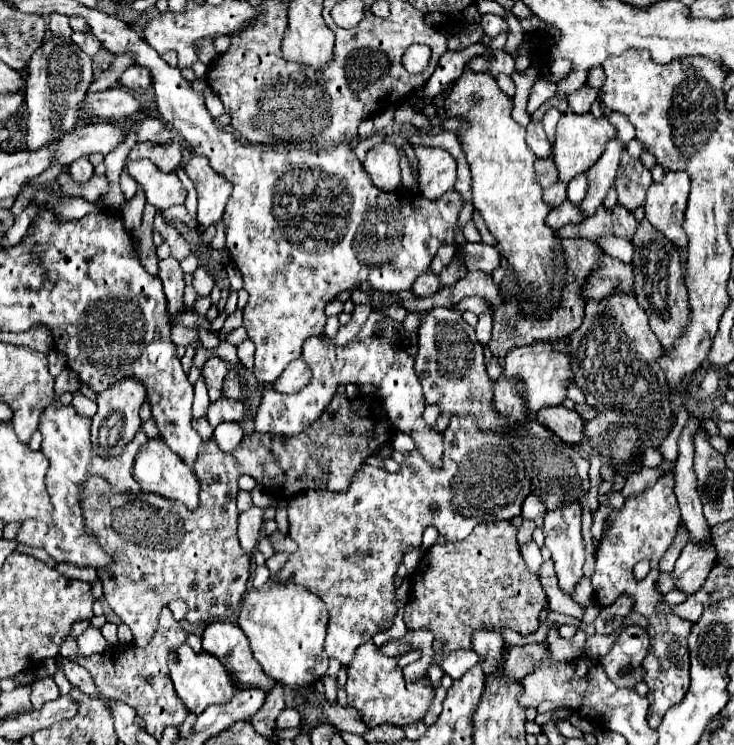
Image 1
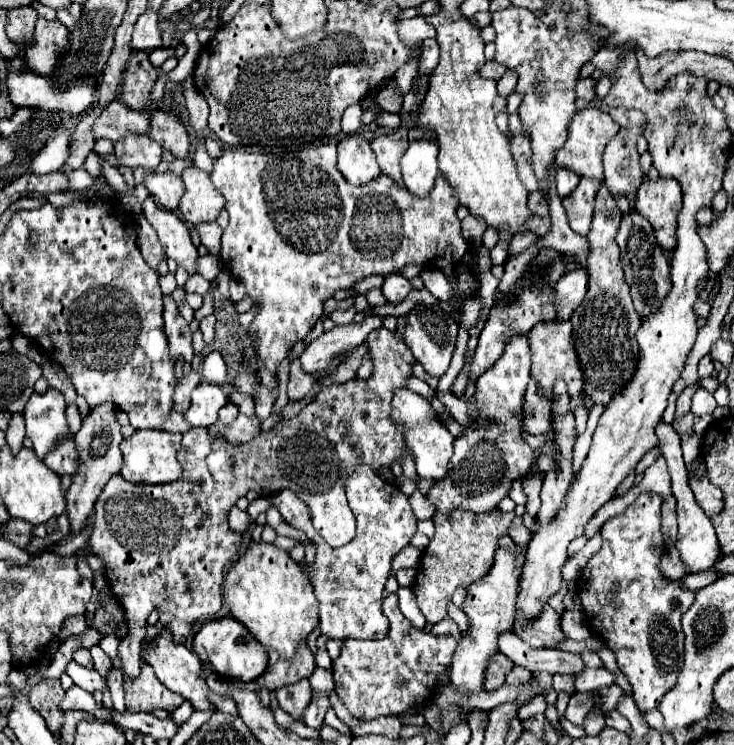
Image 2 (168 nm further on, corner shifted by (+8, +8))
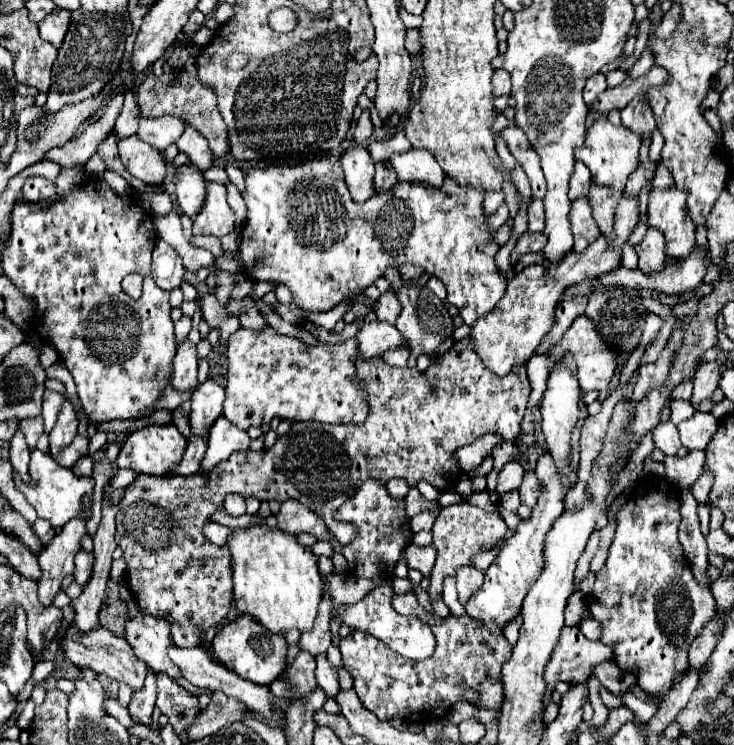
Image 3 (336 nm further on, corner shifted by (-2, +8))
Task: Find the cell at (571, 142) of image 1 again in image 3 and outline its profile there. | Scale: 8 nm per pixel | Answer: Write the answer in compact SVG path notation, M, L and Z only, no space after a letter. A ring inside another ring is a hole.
M600 117L588 129L586 143L580 149L576 149L574 157L590 169L590 173L598 185L608 185L618 191L624 191L628 175L632 171L636 171L636 167L638 167L640 145L642 145L642 137L638 133L632 133L626 127L614 127L606 117Z

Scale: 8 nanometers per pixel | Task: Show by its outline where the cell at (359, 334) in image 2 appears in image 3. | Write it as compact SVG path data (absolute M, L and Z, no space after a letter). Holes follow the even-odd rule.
M372 321L358 333L358 351L366 361L392 349L410 349L410 345L406 337L390 323Z

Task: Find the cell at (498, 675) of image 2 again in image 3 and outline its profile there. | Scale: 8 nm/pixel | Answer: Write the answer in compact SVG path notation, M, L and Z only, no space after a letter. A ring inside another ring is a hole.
M414 591L394 593L392 607L400 615L416 615L432 627L436 635L436 651L430 659L414 663L412 659L402 659L398 653L390 651L390 647L382 645L380 639L366 635L364 631L352 631L348 637L340 639L340 653L344 669L354 679L354 691L360 697L362 705L378 715L378 719L388 721L400 717L408 723L428 725L444 719L450 707L462 701L464 689L474 689L480 695L476 703L478 709L498 709L504 693L502 693L502 679L500 669L512 655L512 645L502 635L500 627L494 623L478 623L468 615L456 617L438 617L426 613Z

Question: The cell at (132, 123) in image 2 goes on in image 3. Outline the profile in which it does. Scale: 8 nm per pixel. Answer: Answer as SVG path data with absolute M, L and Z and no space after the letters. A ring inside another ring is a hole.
M166 115L166 117L158 117L158 119L140 119L140 129L138 129L138 137L144 143L150 143L152 147L158 147L160 151L164 151L168 145L176 143L178 137L184 133L186 123L178 117Z

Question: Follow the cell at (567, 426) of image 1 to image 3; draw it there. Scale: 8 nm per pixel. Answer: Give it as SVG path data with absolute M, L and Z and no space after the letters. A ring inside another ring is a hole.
M534 355L528 361L526 369L528 369L528 379L530 379L530 385L532 385L532 393L530 393L530 403L528 403L524 421L522 421L522 433L532 433L534 431L534 417L538 413L542 395L546 391L546 381L548 381L548 373L550 373L550 359Z

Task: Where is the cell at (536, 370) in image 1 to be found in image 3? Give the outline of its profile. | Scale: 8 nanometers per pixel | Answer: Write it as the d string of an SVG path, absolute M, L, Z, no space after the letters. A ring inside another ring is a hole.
M580 315L572 327L566 331L564 339L550 351L550 359L560 359L562 355L572 353L578 365L578 379L580 379L580 389L582 391L602 391L608 387L616 367L618 367L618 351L610 351L610 345L606 341L602 341L602 335L596 331L594 323L586 317Z

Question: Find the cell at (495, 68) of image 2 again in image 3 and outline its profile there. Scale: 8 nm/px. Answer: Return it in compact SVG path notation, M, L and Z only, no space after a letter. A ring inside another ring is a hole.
M502 69L494 71L492 89L494 89L494 97L510 95L510 73L508 73L508 71L502 71Z

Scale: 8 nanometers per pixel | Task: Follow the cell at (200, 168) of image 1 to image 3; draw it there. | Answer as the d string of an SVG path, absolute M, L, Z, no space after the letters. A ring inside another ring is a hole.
M208 183L208 195L204 209L194 217L192 235L224 237L234 229L234 211L226 201L226 187L220 183Z

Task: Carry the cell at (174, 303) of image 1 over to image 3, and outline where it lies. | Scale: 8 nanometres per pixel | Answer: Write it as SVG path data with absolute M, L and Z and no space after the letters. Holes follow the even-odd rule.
M186 341L182 343L182 347L178 347L178 353L172 363L172 387L176 391L194 391L198 385L196 373L198 373L196 347Z

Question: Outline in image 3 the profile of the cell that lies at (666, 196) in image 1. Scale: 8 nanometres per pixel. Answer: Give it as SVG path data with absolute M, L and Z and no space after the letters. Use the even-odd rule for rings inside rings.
M678 187L652 189L648 201L648 223L664 233L666 255L672 261L686 259L694 249L694 223L688 221L686 191Z

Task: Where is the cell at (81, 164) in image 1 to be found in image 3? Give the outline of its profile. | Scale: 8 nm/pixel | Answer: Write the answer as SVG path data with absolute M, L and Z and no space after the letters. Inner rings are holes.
M114 93L112 99L104 107L104 115L96 123L90 123L78 137L74 137L64 147L58 147L58 149L48 151L44 155L44 159L46 161L52 161L52 163L58 163L60 167L86 165L88 157L96 151L98 143L104 141L112 133L114 121L120 115L122 103L124 103L124 93Z

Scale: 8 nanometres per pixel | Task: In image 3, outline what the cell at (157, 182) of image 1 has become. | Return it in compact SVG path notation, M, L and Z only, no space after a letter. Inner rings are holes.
M194 165L184 167L182 173L176 173L176 197L180 213L188 217L196 217L206 201L206 179L200 169Z

